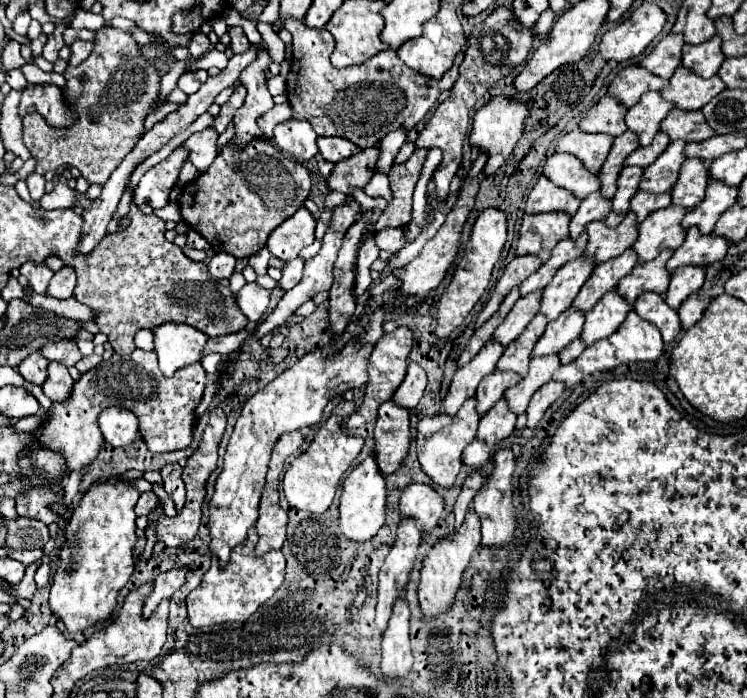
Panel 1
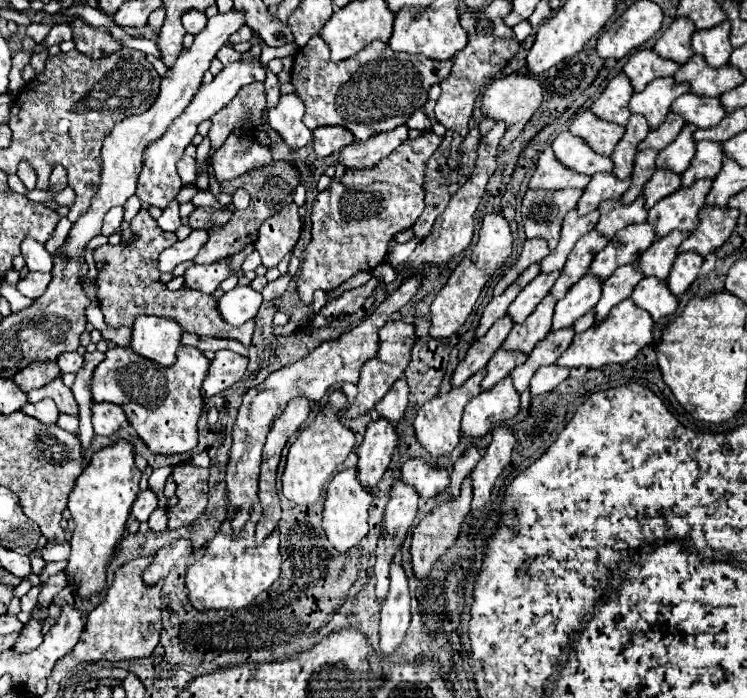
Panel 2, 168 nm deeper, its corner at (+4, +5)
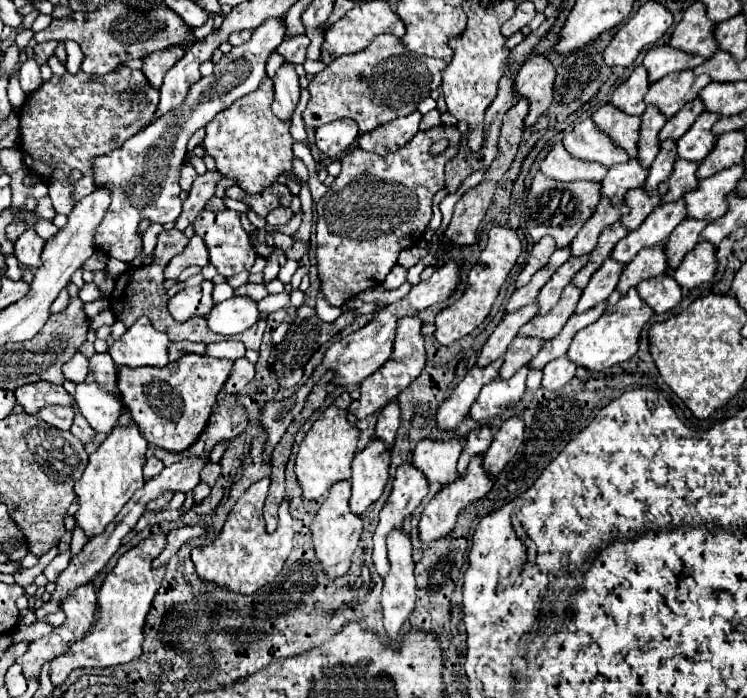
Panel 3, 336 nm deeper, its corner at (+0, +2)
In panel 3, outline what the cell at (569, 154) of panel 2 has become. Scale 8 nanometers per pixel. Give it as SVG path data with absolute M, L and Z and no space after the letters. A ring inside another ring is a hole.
M590 118L580 122L574 130L570 130L564 136L562 144L572 156L588 162L598 162L608 168L628 160L628 154L622 148L614 146L614 142L608 136L604 136Z

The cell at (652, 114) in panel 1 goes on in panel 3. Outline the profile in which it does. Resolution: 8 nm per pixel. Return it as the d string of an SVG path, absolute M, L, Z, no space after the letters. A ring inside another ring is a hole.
M692 70L674 72L654 84L650 84L650 88L644 96L644 102L646 102L646 106L660 108L660 112L666 118L672 118L684 104L692 102L698 96L698 92L710 82L712 82L710 76L706 76L706 74L694 76Z

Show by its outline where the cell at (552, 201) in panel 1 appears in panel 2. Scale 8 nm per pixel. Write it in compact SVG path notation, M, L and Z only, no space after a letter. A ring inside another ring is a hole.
M546 147L540 153L538 159L538 167L532 175L530 187L532 189L566 189L566 187L578 187L584 189L590 183L592 177L584 175L584 173L576 173L572 169L568 169L566 165L562 165L552 147Z

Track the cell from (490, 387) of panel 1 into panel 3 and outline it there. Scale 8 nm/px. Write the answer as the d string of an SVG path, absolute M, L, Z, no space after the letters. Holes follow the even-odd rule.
M516 336L504 354L504 364L500 368L500 378L512 378L518 368L526 366L542 348L542 342L536 338L520 338Z

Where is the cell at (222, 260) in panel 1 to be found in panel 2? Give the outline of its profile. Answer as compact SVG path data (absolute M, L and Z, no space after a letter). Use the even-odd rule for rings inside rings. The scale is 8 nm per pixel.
M226 259L212 265L192 265L184 273L184 287L212 295L228 275L230 275L230 269Z

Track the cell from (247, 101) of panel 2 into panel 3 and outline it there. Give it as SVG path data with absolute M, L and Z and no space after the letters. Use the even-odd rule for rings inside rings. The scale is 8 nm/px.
M264 78L258 90L242 96L206 124L206 152L216 160L216 168L226 178L236 178L246 192L260 192L276 182L282 172L292 170L294 138L290 136L290 124L274 116L270 108L273 96L274 84L270 78Z

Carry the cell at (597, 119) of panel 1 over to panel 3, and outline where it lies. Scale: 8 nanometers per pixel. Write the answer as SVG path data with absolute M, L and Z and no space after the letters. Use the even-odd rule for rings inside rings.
M636 66L634 72L630 74L630 78L614 90L610 104L616 108L622 108L622 112L628 112L630 116L640 116L646 110L646 104L642 98L646 94L648 86L650 86L650 82L648 82L646 68Z

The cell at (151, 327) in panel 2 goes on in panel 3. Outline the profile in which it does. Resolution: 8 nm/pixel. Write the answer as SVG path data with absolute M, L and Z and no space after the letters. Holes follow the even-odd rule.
M138 318L134 326L110 346L108 354L116 366L166 366L168 344L168 334L152 328L148 318Z

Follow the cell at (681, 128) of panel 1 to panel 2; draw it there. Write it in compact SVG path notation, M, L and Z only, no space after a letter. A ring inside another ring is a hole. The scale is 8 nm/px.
M686 93L672 103L672 111L680 113L686 123L696 125L698 129L714 127L726 117L726 109L720 103L720 97L700 97L696 93Z

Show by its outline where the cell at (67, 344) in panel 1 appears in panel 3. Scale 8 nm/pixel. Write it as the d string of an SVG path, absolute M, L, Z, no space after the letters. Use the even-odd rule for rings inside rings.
M76 352L64 366L62 372L66 376L66 380L72 380L76 384L84 382L88 376L88 358L84 358L80 352Z

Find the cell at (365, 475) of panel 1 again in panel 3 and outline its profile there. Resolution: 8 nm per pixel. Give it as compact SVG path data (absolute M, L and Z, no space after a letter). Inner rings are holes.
M340 480L336 484L332 484L328 498L324 500L324 504L320 506L316 520L312 522L310 530L312 530L312 538L314 538L314 550L318 560L322 562L326 574L334 580L342 574L348 572L350 568L350 558L360 542L362 536L362 528L364 528L364 520L362 516L352 514L352 510L348 508L348 496L350 496L350 482L348 480Z

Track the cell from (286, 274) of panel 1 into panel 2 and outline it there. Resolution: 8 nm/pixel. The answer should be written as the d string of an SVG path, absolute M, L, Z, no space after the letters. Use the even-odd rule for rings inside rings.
M286 273L286 275L282 275L282 277L280 277L280 279L276 279L276 281L270 281L270 283L262 289L264 301L272 301L272 299L282 297L282 293L288 289L290 281L292 281L292 277L290 277L288 273Z

